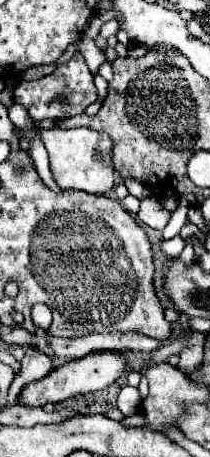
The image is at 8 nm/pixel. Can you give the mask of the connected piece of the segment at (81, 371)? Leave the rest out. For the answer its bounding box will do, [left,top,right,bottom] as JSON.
[18,351,128,407]

